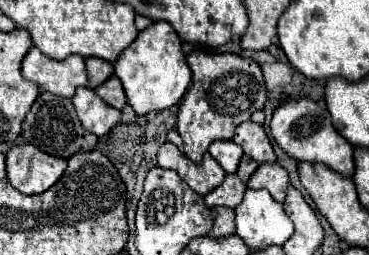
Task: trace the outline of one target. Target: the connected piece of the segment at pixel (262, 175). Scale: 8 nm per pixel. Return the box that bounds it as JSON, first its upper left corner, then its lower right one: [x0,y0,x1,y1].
[248,162,290,202]

